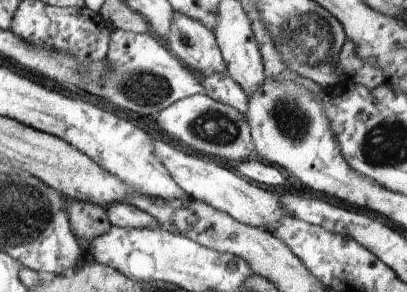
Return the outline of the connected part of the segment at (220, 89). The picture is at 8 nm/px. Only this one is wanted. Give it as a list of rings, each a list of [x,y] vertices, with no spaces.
[[[227,72],[206,75],[206,79],[203,79],[203,84],[205,96],[209,96],[213,101],[228,105],[245,114],[248,97],[242,91],[242,87],[232,77],[229,77]]]

